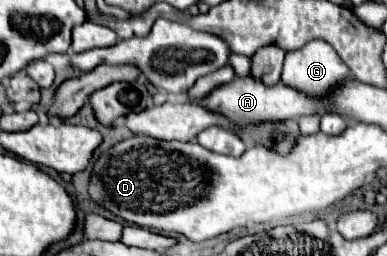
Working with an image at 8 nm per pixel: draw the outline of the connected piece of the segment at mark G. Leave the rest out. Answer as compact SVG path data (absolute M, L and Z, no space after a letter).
M323 39L309 41L303 49L285 55L281 81L313 97L329 93L339 81L349 77L347 65Z

